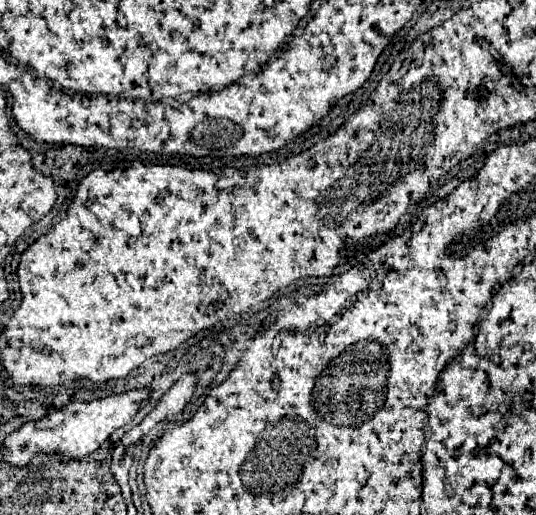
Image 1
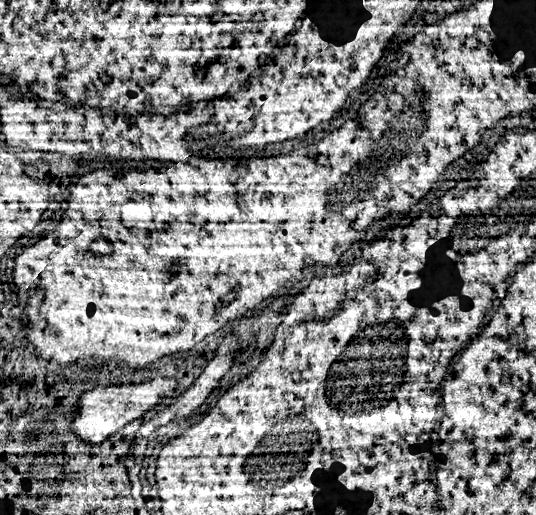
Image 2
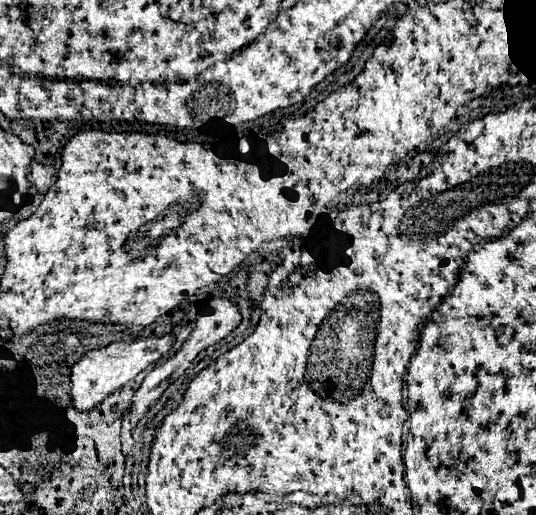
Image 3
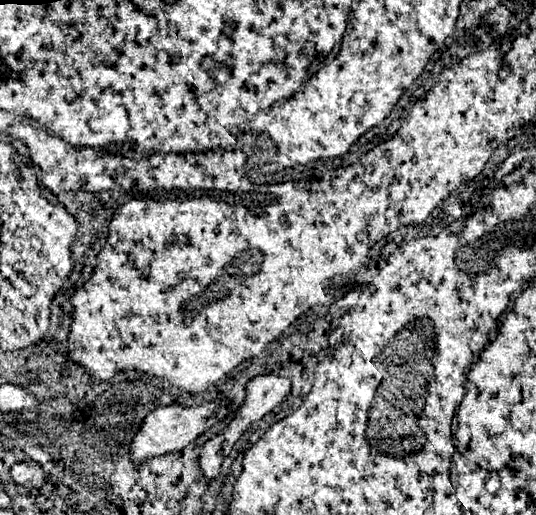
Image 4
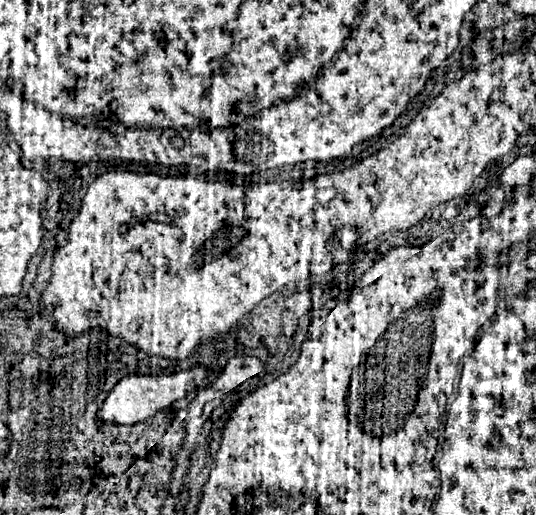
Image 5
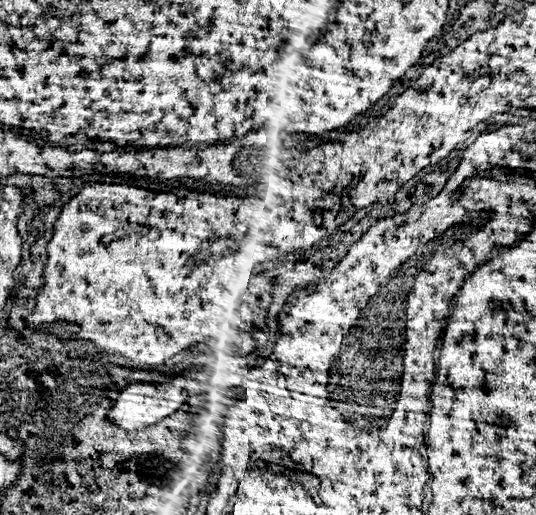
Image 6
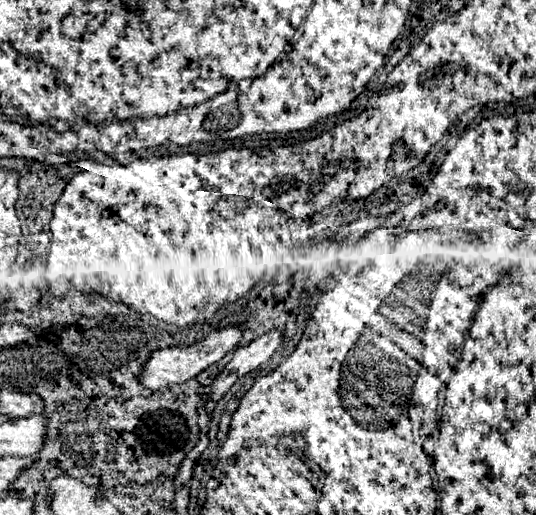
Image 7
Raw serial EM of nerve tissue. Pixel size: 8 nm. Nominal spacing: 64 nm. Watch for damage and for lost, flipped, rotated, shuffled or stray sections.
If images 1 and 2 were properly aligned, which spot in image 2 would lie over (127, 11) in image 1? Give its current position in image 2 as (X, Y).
(111, 20)

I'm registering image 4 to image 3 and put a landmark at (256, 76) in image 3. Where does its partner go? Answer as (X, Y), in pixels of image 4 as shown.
(292, 129)

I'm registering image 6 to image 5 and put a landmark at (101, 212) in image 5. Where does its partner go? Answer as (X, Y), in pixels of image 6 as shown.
(81, 225)

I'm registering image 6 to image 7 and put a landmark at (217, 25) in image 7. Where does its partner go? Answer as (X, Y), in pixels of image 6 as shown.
(252, 58)

